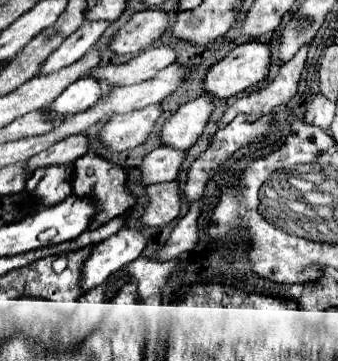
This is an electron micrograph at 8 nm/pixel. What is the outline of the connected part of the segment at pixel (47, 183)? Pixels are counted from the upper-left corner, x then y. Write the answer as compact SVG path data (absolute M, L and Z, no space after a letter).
M53 164L43 166L31 174L27 180L27 190L33 192L33 196L45 204L57 204L65 200L73 192L73 176L75 176L75 164Z

